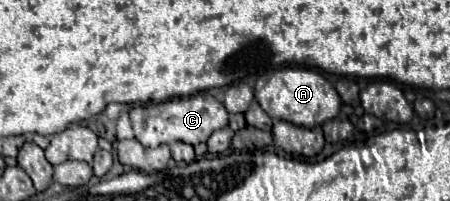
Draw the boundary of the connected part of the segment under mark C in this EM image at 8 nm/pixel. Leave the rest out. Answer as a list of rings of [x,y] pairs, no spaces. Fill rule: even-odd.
[[[207,93],[191,95],[185,99],[171,99],[159,105],[137,105],[129,111],[131,125],[135,131],[135,139],[143,143],[143,147],[159,147],[163,143],[183,141],[189,145],[199,145],[209,139],[209,135],[217,129],[227,127],[227,111],[223,103]]]

